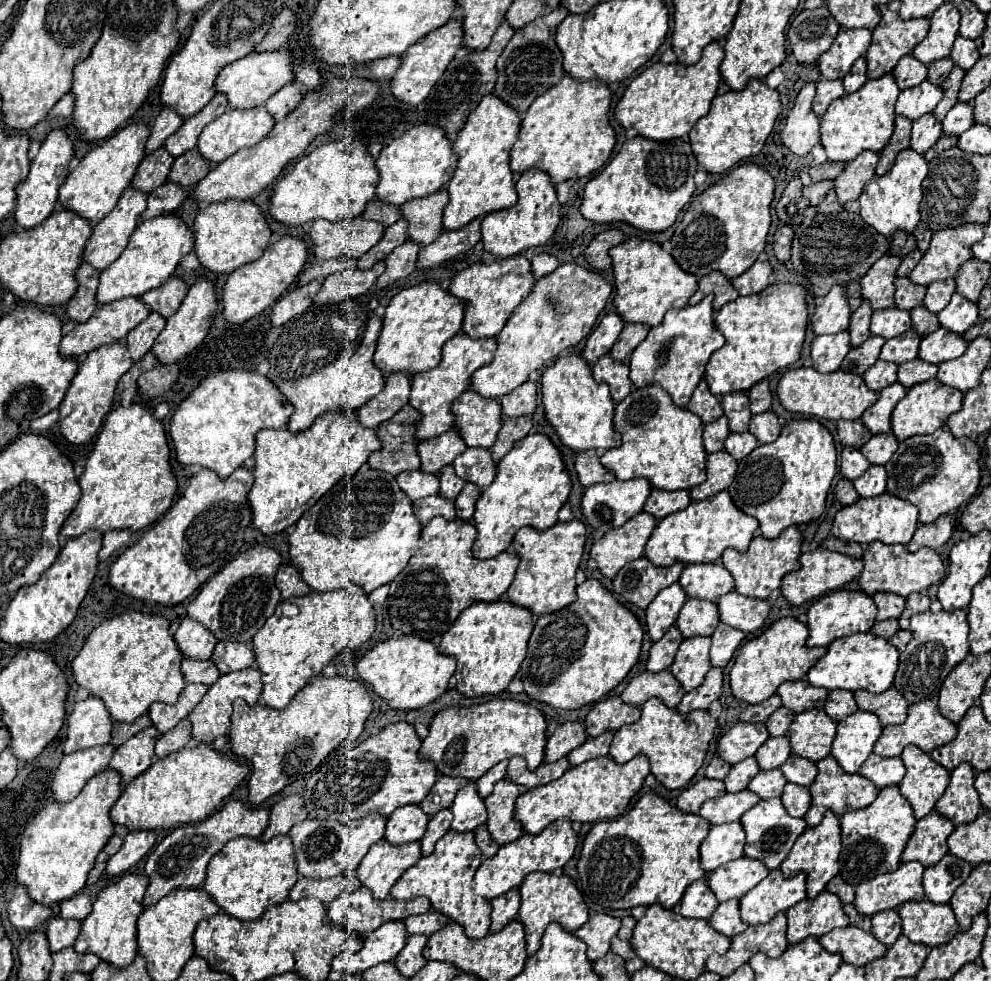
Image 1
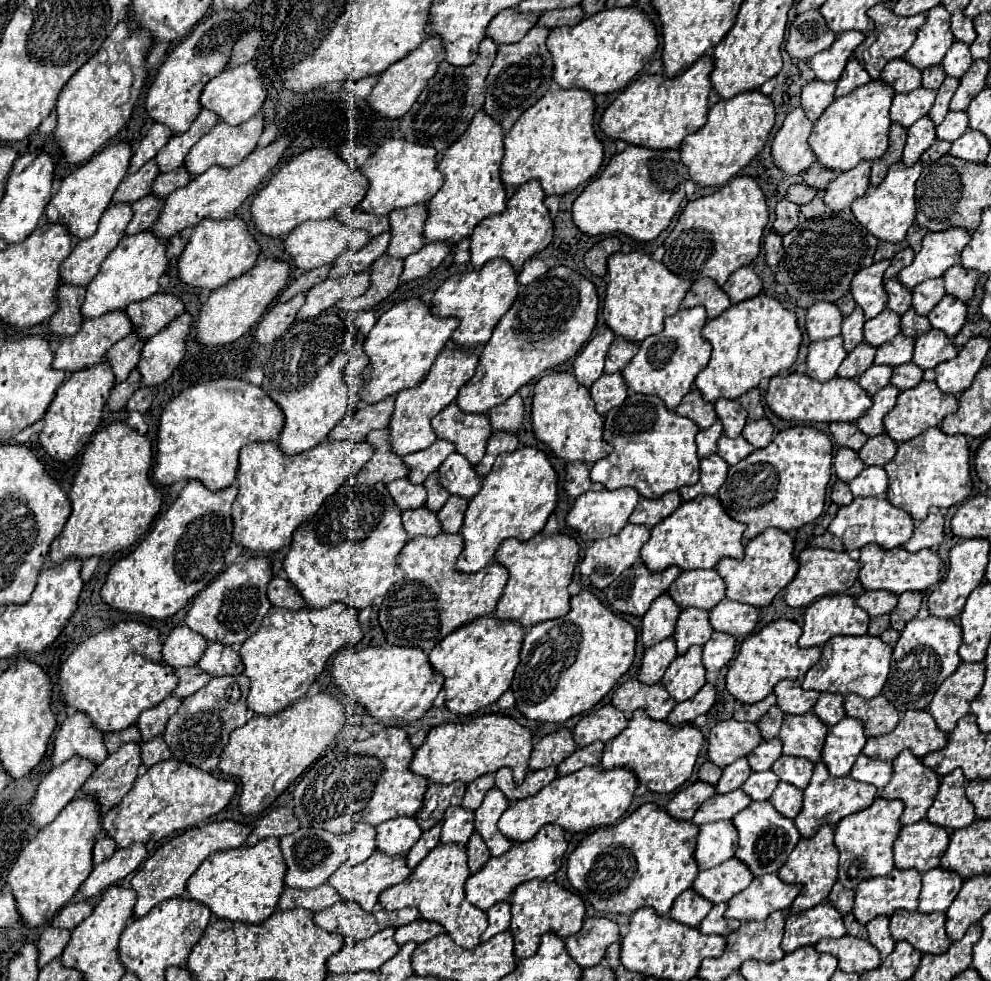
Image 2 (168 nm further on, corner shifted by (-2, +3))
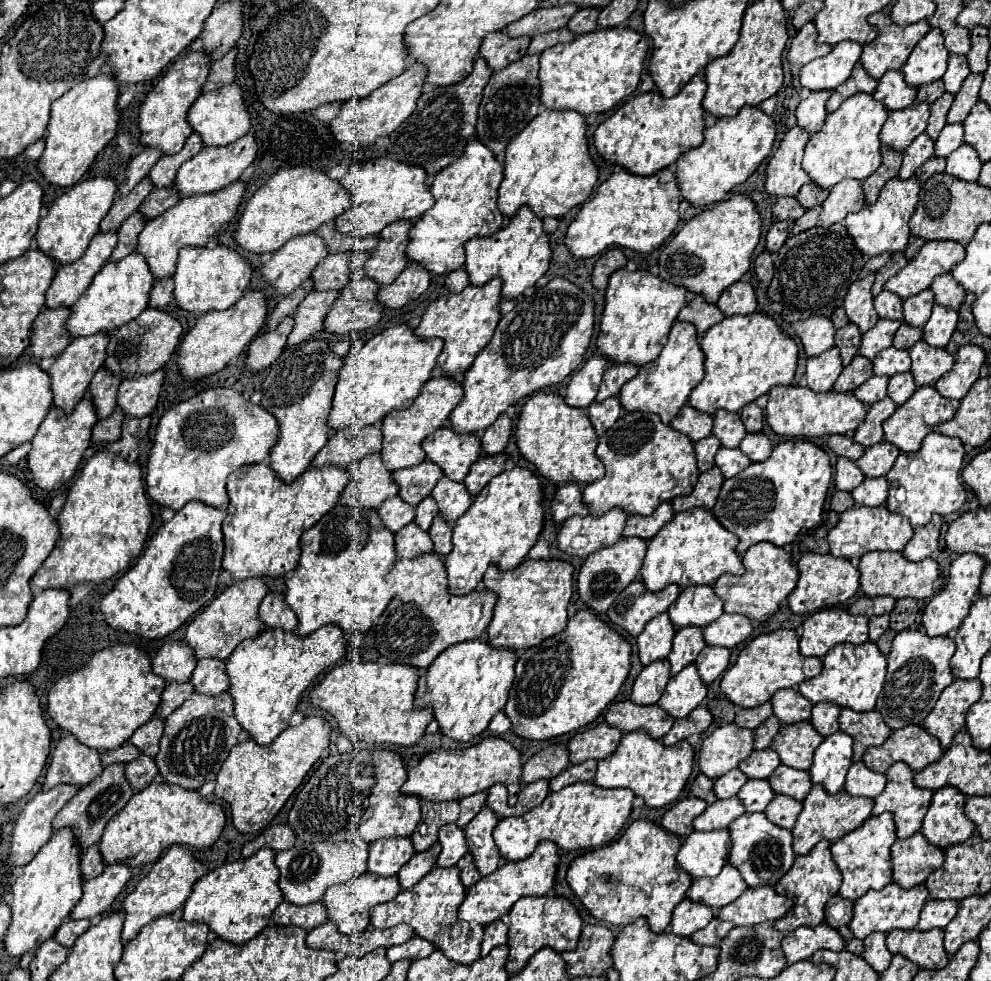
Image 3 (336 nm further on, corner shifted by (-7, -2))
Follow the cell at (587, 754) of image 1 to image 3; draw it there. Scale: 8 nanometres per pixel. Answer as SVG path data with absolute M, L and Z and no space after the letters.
M587 760L583 764L569 766L565 772L561 772L561 776L555 776L549 782L549 788L551 788L551 792L557 792L557 790L561 790L567 784L593 782L595 780L595 772L597 772L597 760Z

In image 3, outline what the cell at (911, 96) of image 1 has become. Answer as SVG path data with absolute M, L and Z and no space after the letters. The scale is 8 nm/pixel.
M913 102L903 110L891 110L889 118L881 130L881 142L905 150L913 138L925 132L931 106L929 102Z

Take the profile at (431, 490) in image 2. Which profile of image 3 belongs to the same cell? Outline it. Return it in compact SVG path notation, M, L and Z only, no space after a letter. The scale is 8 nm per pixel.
M427 496L427 498L421 500L421 504L417 506L415 522L417 522L421 528L429 530L429 528L431 528L431 522L433 522L433 518L435 518L437 514L439 514L439 512L437 512L437 502L433 500L433 496Z

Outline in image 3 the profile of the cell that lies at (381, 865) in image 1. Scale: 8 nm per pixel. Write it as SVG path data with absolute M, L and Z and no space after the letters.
M363 872L363 874L355 876L353 880L347 880L345 884L329 886L325 896L323 896L323 902L327 906L329 920L333 920L337 924L339 932L359 934L371 924L371 920L369 920L371 908L377 904L393 900L399 892L401 892L401 886L399 886L397 876L369 876L369 872Z

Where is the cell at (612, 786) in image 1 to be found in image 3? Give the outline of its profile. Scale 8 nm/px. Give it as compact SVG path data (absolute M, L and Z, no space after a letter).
M579 782L565 786L559 792L551 792L537 808L523 816L511 816L499 820L493 838L505 860L521 860L533 854L537 844L545 838L557 842L561 850L599 848L611 842L623 828L631 814L635 794L629 788L601 788L593 782Z

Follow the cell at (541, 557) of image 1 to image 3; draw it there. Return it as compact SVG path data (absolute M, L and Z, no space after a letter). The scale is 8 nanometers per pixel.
M525 560L513 570L499 570L491 564L483 576L485 588L497 592L493 620L487 628L487 642L497 648L531 648L541 640L567 628L567 604L573 594L573 566L567 560Z

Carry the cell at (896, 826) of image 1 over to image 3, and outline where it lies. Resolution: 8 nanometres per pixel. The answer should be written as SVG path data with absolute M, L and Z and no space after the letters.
M883 812L881 816L869 816L859 828L845 834L831 846L831 854L835 864L843 874L843 884L839 894L847 900L859 900L867 890L883 890L891 882L893 864L891 864L891 844L897 840L895 822L891 812Z

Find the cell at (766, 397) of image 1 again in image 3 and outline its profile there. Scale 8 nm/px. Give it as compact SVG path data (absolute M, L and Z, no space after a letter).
M751 402L741 410L741 420L743 420L747 432L761 432L763 420L765 420L763 410L755 402Z

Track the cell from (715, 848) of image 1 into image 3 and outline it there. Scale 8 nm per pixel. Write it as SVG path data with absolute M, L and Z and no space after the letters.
M727 828L713 832L693 832L685 838L681 852L677 854L677 862L693 878L717 876L727 862L729 848L731 836Z

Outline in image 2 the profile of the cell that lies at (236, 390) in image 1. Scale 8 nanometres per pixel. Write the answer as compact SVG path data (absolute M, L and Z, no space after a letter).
M218 379L218 381L188 387L170 403L166 403L160 415L152 481L158 487L170 487L176 481L196 479L210 491L226 489L228 485L236 481L236 459L238 459L240 449L248 443L276 441L280 437L282 427L284 427L284 413L256 385L250 385L240 379Z

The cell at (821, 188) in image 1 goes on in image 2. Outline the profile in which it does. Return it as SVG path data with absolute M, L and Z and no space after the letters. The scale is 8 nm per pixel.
M792 185L786 191L786 199L794 201L796 205L806 205L814 195L816 195L816 191L812 191L812 187L804 187L804 185Z

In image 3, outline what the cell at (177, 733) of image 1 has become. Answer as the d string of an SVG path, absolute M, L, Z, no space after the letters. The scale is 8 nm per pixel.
M145 754L137 756L135 760L131 760L125 766L125 774L127 774L127 780L129 780L129 784L133 786L135 792L141 792L147 784L157 780L157 776L159 776L155 758L153 756L145 756Z

